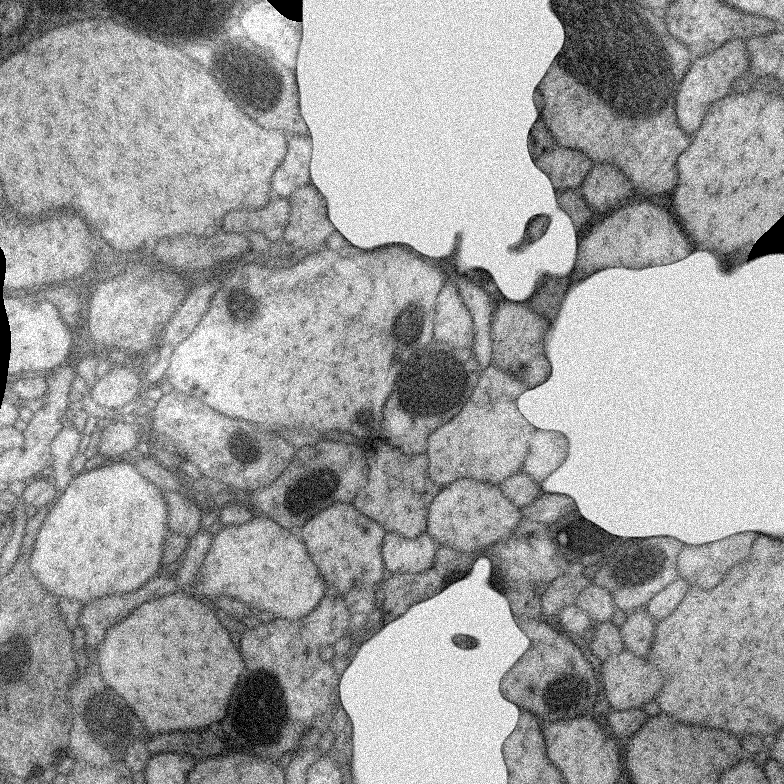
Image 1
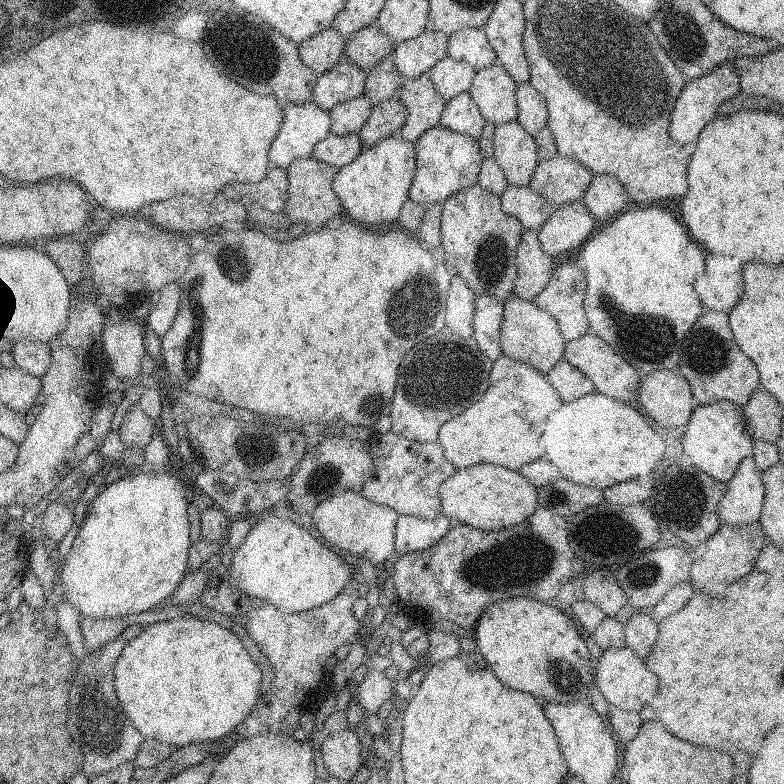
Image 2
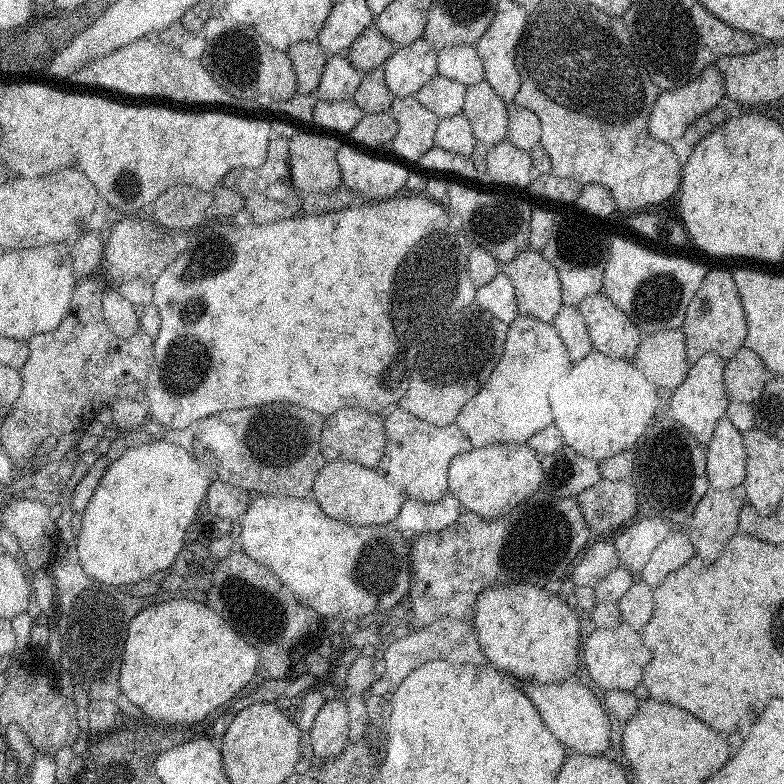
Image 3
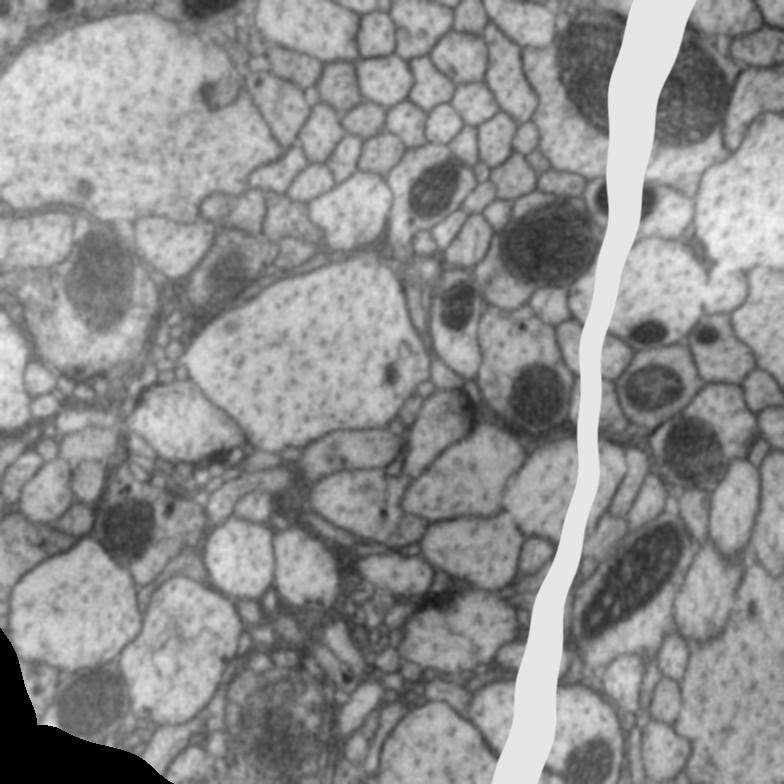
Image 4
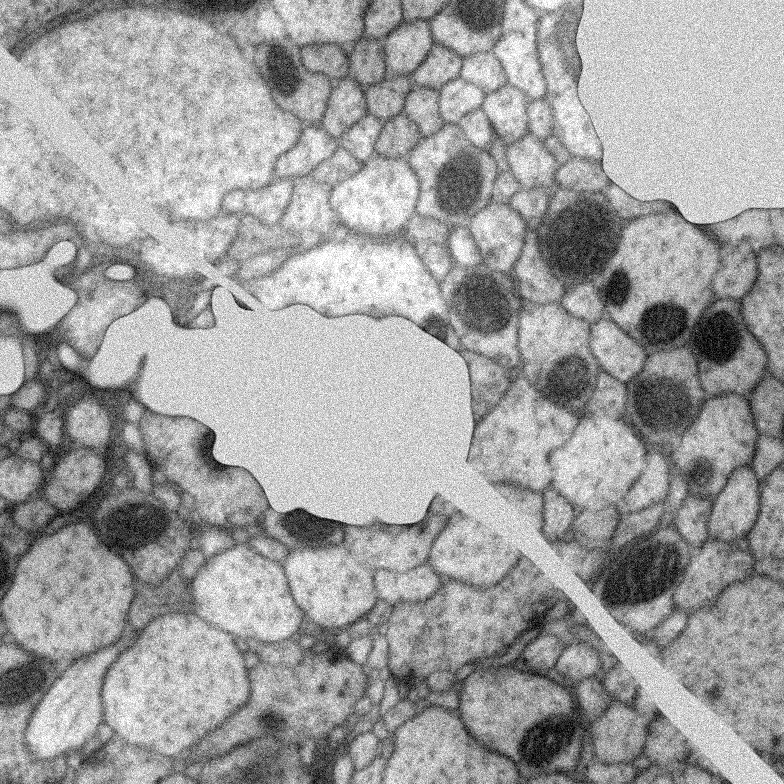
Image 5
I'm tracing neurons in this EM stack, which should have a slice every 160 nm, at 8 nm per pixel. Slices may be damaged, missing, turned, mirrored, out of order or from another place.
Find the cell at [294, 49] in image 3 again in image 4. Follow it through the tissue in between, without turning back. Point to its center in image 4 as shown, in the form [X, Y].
[300, 69]

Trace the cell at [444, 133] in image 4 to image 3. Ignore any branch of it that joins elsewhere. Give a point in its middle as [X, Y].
[445, 97]

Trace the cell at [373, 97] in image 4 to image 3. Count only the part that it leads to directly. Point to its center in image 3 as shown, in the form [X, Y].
[403, 22]

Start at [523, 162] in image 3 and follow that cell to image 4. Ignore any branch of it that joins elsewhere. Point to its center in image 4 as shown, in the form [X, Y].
[515, 179]

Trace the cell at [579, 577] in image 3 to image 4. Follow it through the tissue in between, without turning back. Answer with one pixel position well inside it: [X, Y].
[622, 681]

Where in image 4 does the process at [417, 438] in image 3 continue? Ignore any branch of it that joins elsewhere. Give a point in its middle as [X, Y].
[361, 502]

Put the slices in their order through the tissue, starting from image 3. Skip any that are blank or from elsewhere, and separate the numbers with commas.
3, 2, 1, 5, 4

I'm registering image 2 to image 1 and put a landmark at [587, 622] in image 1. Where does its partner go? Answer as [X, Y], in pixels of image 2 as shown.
[594, 625]

